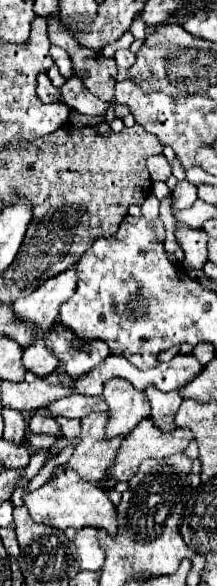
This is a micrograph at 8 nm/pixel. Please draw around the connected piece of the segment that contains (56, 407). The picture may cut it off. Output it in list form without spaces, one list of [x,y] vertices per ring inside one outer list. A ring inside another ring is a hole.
[[[70,394],[66,398],[60,398],[56,402],[50,402],[46,412],[50,416],[66,416],[66,418],[86,418],[92,412],[106,412],[108,406],[100,396],[82,396],[82,394]]]

